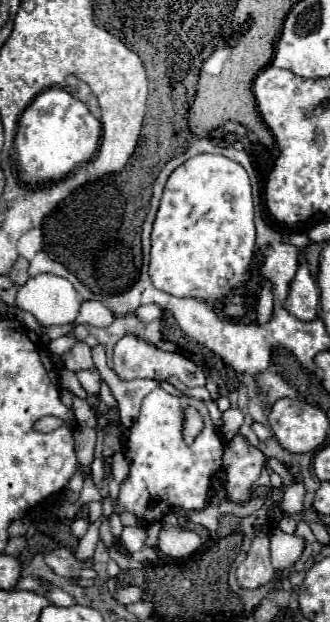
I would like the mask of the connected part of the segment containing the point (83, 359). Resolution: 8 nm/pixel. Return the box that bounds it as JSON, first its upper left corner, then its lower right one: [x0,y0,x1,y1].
[62,342,94,372]

